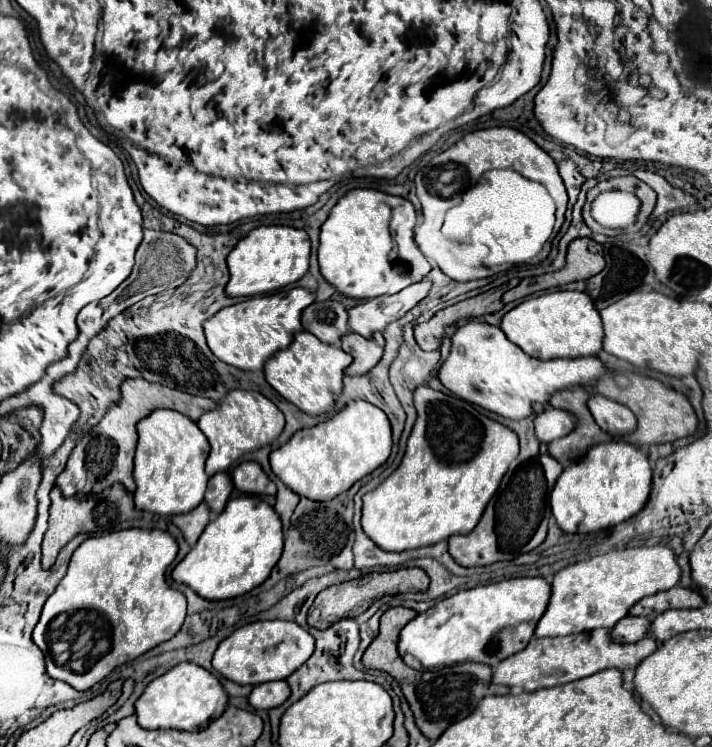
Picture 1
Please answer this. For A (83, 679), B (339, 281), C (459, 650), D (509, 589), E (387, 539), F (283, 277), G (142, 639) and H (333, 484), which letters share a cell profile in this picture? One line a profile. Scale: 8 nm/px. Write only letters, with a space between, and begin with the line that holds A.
A G
B
C D
E
F
H

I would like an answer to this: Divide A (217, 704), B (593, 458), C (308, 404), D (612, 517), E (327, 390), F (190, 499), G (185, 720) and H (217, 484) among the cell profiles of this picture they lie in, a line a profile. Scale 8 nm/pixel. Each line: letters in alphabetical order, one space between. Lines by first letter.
A G
B D
C E
F
H

